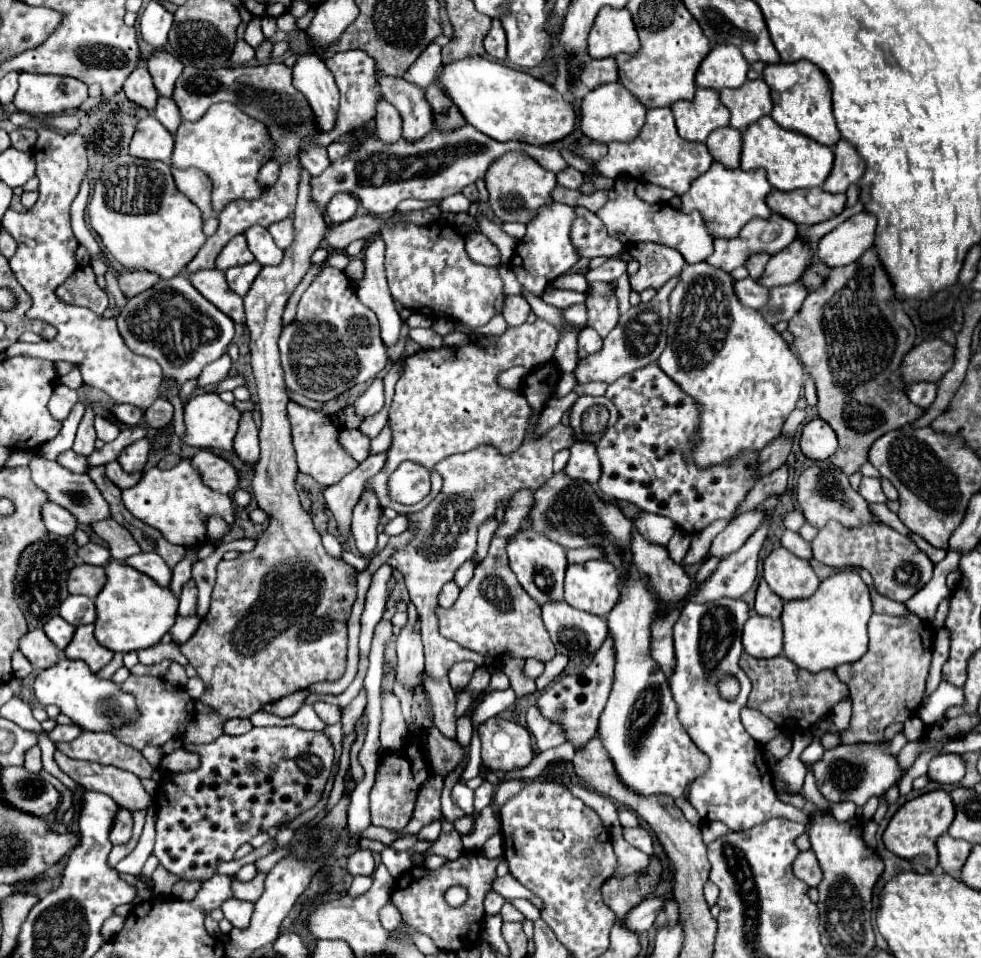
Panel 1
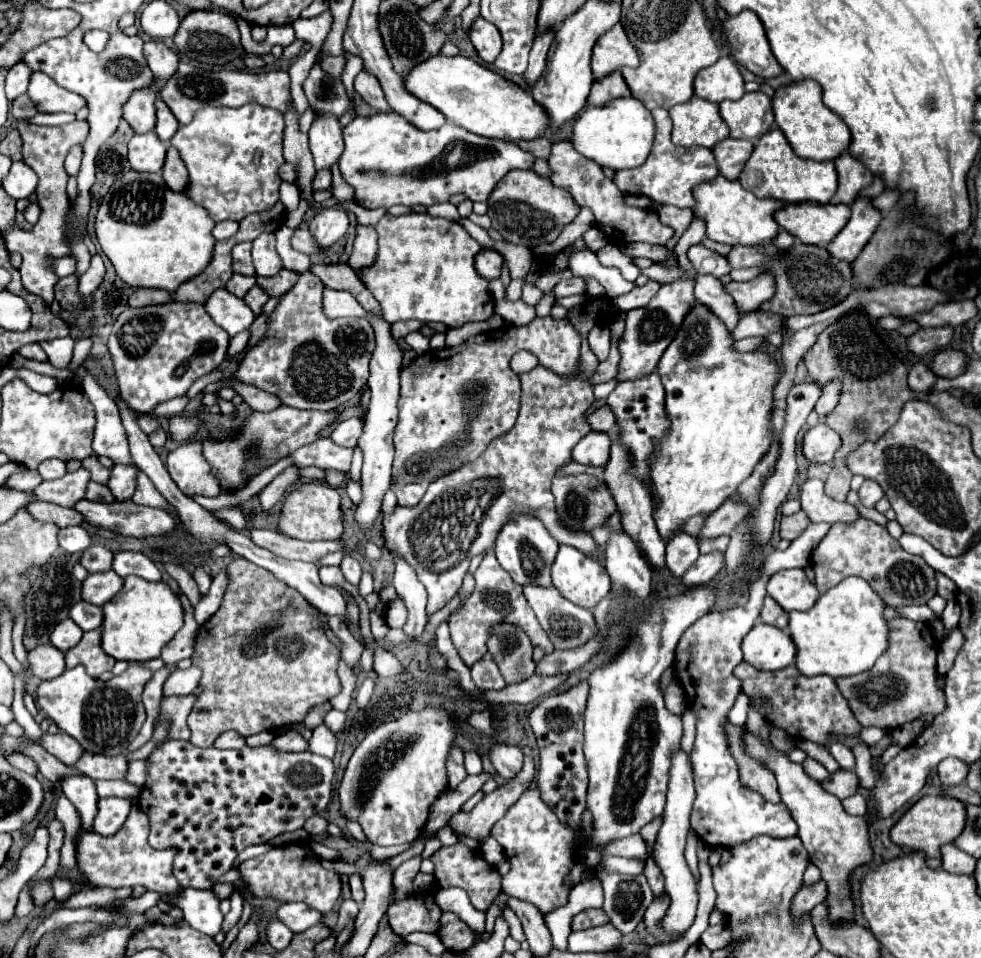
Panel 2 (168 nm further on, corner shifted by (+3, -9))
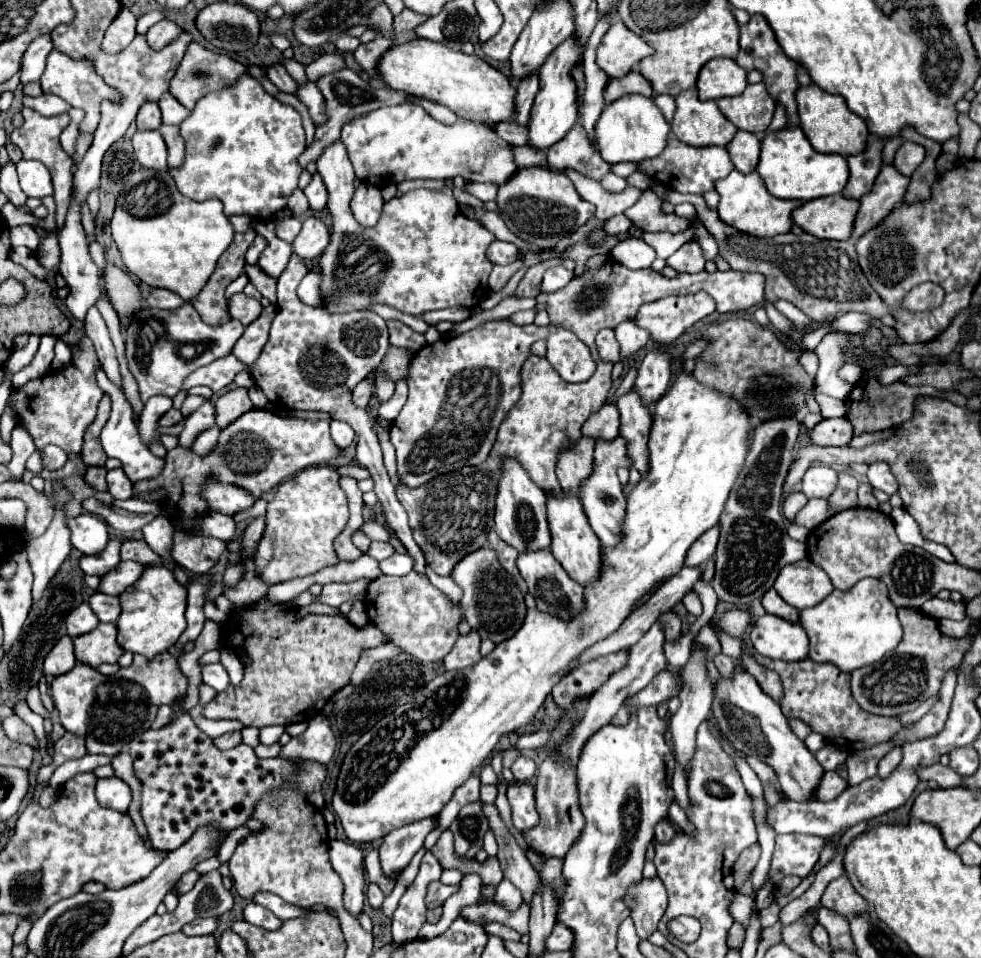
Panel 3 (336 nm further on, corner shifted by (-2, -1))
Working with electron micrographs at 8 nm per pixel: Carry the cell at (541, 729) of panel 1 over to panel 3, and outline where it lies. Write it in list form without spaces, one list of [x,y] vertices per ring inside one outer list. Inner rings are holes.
[[[483,802],[467,804],[453,820],[449,830],[455,836],[455,852],[459,856],[475,856],[483,848],[483,836],[489,830],[489,820],[483,814]]]

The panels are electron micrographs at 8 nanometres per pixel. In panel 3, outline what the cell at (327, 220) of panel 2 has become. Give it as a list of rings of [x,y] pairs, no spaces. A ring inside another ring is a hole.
[[[309,216],[303,222],[301,234],[293,242],[293,252],[299,254],[305,260],[313,260],[313,258],[317,258],[317,256],[323,254],[329,236],[331,236],[329,226],[321,218]]]

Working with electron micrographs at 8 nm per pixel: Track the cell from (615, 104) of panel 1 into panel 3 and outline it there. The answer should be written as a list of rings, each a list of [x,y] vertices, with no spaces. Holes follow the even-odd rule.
[[[627,94],[605,106],[601,118],[595,124],[595,142],[601,158],[609,164],[639,162],[645,160],[645,156],[655,158],[657,154],[661,154],[667,144],[669,130],[671,128],[667,120],[651,98],[641,94]]]

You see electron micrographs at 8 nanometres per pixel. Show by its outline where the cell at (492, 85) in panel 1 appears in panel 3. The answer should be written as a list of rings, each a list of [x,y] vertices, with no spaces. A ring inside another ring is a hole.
[[[419,38],[393,46],[387,54],[383,54],[379,62],[379,74],[393,90],[439,102],[451,108],[463,120],[485,122],[491,126],[511,120],[511,100],[515,96],[515,86],[505,74],[475,54],[451,50],[445,44]]]

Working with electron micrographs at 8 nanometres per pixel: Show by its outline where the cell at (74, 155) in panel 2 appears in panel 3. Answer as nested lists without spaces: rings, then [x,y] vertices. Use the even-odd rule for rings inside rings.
[[[51,50],[49,58],[47,58],[47,68],[39,82],[41,82],[41,88],[45,94],[55,94],[55,96],[63,98],[69,106],[85,110],[83,125],[79,126],[79,132],[85,134],[95,132],[97,124],[99,124],[99,106],[105,98],[113,96],[113,90],[103,80],[99,80],[99,76],[95,74],[93,66],[87,60],[73,60],[57,50]]]

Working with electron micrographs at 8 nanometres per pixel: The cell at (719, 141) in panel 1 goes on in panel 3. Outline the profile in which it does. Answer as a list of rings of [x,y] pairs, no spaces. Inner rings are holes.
[[[739,130],[733,136],[731,144],[727,144],[727,152],[729,152],[735,168],[743,174],[749,174],[755,170],[755,166],[759,162],[759,138],[751,132]]]

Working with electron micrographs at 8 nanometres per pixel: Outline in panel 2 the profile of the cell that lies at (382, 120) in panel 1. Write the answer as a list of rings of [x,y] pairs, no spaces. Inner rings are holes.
[[[360,70],[360,74],[354,80],[354,88],[374,110],[378,110],[378,112],[388,112],[390,110],[390,106],[386,104],[384,92],[382,92],[382,88],[378,84],[378,78],[372,76],[370,72]]]

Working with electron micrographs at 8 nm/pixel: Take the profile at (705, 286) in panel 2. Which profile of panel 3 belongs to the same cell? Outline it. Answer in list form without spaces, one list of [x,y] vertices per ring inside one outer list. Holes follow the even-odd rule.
[[[687,242],[667,258],[667,266],[675,268],[679,274],[695,274],[705,270],[705,258],[697,242]]]

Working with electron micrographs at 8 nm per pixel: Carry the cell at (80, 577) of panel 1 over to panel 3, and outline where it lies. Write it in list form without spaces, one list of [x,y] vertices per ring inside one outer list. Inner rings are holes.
[[[121,562],[117,568],[113,568],[111,572],[107,572],[107,576],[101,576],[101,584],[99,590],[103,594],[111,594],[117,596],[121,594],[127,586],[131,586],[141,574],[143,574],[145,566],[143,564],[135,564],[135,562]]]

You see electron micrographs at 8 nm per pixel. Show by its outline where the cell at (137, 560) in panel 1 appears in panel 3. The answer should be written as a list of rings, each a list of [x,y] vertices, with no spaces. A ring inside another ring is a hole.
[[[125,540],[121,546],[121,560],[135,560],[143,566],[161,562],[161,558],[149,548],[145,540]]]

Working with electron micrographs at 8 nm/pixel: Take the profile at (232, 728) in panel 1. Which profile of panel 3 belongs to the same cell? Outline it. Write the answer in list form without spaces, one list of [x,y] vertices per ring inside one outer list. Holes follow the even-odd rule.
[[[227,732],[219,738],[215,738],[215,746],[221,750],[229,750],[241,742],[241,732]]]

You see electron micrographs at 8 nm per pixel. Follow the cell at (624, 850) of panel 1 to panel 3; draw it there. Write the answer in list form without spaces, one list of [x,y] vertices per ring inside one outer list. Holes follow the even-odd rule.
[[[643,878],[631,892],[627,892],[627,908],[631,908],[631,920],[641,940],[649,938],[657,930],[657,922],[667,908],[667,892],[659,878]]]

